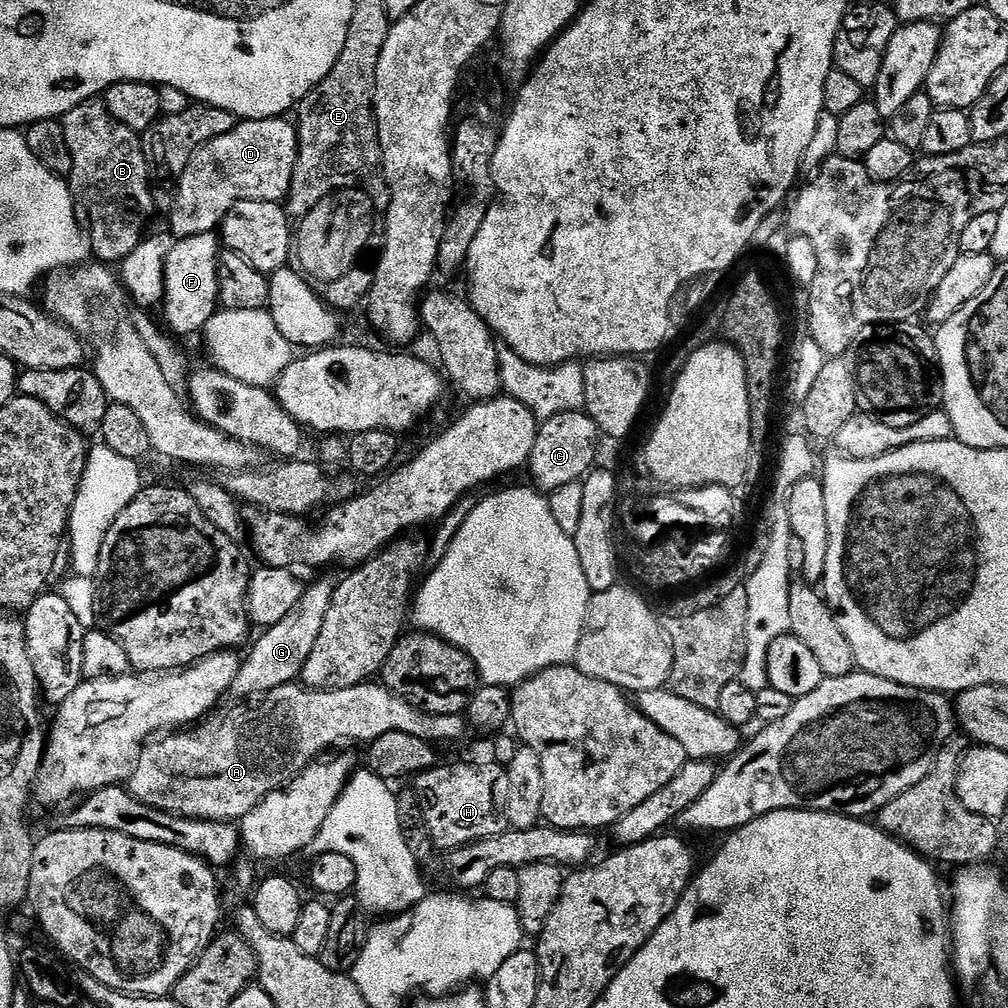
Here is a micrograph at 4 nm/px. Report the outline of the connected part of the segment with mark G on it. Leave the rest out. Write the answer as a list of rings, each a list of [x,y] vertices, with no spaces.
[[[316,580],[305,587],[300,601],[274,626],[263,629],[259,633],[256,645],[243,657],[238,674],[232,683],[231,695],[236,698],[256,698],[265,692],[300,680],[300,671],[314,650],[314,642],[322,630],[322,621],[326,618],[326,610],[330,610],[332,595],[336,584],[328,580]]]

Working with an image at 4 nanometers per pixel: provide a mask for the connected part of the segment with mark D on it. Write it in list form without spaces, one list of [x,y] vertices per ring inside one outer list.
[[[288,118],[270,120],[241,119],[226,134],[200,145],[196,152],[183,165],[184,173],[176,184],[176,205],[173,206],[171,231],[177,237],[197,236],[216,232],[221,227],[224,215],[240,200],[265,200],[280,202],[291,193],[294,166],[300,149],[300,137],[295,123]]]

